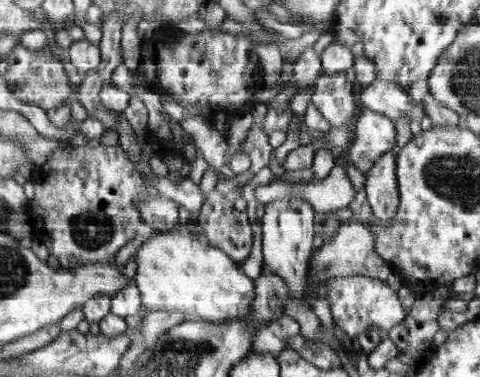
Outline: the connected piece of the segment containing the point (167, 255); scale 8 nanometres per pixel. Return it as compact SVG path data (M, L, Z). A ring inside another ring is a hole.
M176 229L158 231L136 249L134 253L136 275L144 305L148 311L184 313L194 321L226 323L244 319L254 301L254 279L240 271L240 265L220 247L200 241L196 235L186 235Z

